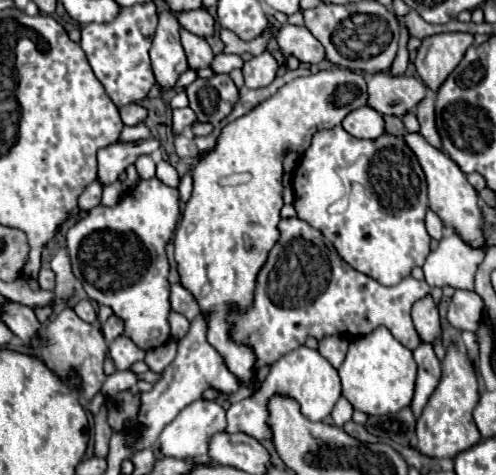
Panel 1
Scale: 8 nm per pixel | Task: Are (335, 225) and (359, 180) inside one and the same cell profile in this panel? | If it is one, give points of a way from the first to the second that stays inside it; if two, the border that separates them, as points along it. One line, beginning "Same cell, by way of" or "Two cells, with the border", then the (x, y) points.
Same cell, by way of (344, 231), (355, 214), (366, 187)

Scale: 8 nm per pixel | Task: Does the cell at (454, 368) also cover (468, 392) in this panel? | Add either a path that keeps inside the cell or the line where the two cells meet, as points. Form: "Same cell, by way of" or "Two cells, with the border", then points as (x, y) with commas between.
Same cell, by way of (463, 380)

